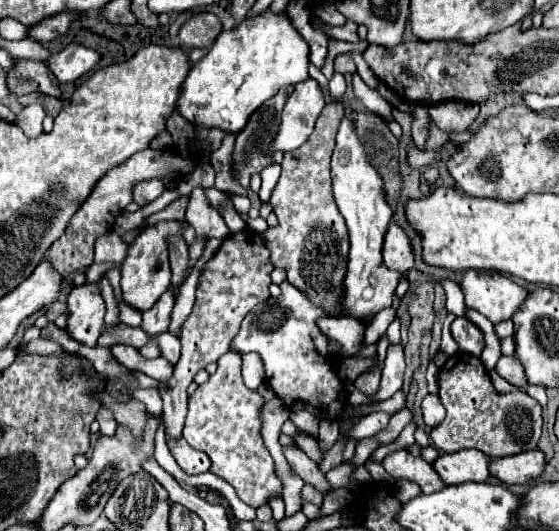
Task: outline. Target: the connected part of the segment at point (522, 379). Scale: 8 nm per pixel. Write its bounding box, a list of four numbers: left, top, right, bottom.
[496,356,526,386]

